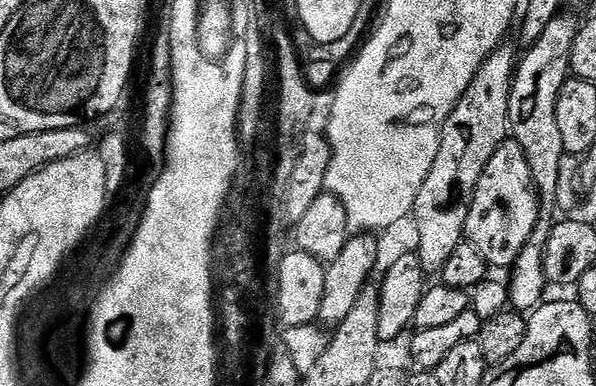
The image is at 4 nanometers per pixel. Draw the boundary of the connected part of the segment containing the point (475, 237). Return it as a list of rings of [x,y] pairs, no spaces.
[[[512,139],[503,142],[499,151],[491,155],[491,163],[487,163],[475,187],[473,202],[465,220],[465,237],[468,244],[474,245],[479,255],[483,255],[485,262],[494,270],[508,270],[517,261],[519,251],[523,251],[523,247],[529,241],[533,228],[537,225],[537,219],[542,213],[543,206],[538,198],[535,183],[531,179],[531,167],[527,167],[527,155],[523,155],[523,147],[519,147],[519,143]]]

